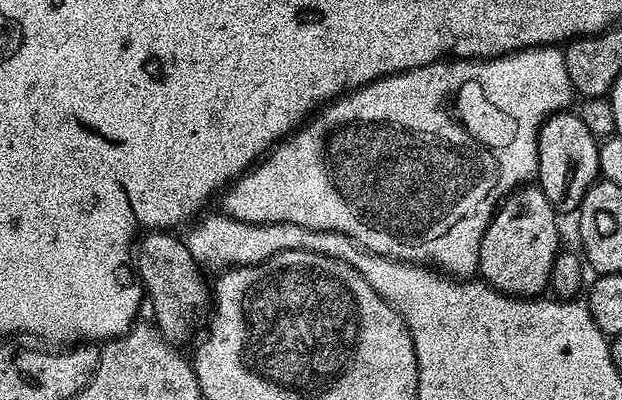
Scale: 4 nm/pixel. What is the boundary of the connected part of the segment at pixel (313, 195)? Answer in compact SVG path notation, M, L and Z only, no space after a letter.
M544 46L542 48L525 48L518 54L508 54L506 56L494 57L493 62L448 62L446 59L435 60L432 64L426 64L420 68L416 68L410 72L395 72L390 78L375 80L372 84L361 88L354 89L350 94L344 94L334 102L328 102L318 109L296 131L294 134L286 137L285 142L280 142L270 149L264 155L261 166L252 167L250 170L238 177L237 182L230 185L229 190L222 193L223 208L222 215L231 216L234 220L241 222L249 222L250 224L280 224L281 222L293 222L297 226L305 226L313 230L321 230L322 232L340 232L355 241L359 247L366 249L367 252L373 254L381 254L389 257L390 260L404 260L407 264L421 264L424 266L434 266L440 273L446 274L452 278L471 278L479 271L479 247L481 246L481 238L485 234L485 230L489 226L491 217L494 216L496 208L503 203L504 199L511 195L520 186L526 185L528 182L536 179L539 171L539 128L547 117L552 116L554 112L560 109L567 110L572 107L571 100L567 95L572 95L571 79L569 78L569 70L565 70L565 58L561 55L560 49L555 46Z

